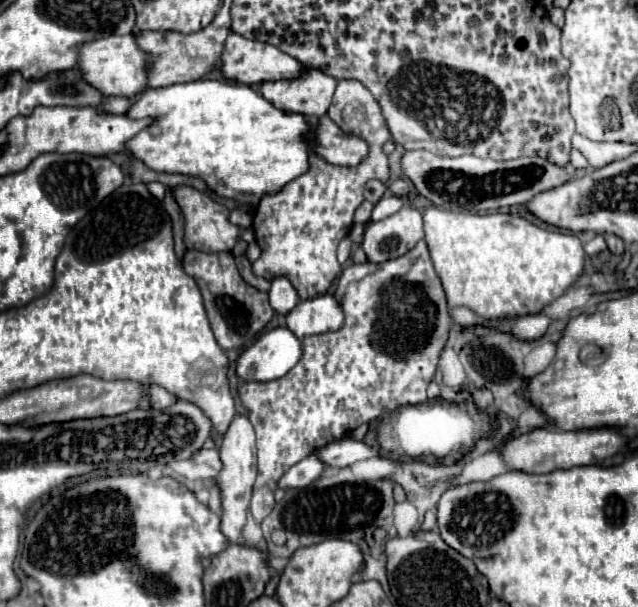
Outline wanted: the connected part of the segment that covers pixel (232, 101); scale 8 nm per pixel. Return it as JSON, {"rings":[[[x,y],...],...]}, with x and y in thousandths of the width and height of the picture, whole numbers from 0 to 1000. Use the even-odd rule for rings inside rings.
{"rings":[[[299,133],[284,140],[265,140],[252,147],[230,147],[199,183],[202,193],[240,193],[243,203],[224,213],[215,226],[199,236],[208,259],[221,262],[240,282],[309,288],[335,318],[348,326],[367,320],[371,333],[392,338],[397,353],[406,328],[415,318],[434,318],[447,301],[469,292],[484,278],[484,252],[491,239],[491,209],[478,189],[450,186],[428,176],[409,153],[397,150],[390,140],[353,137],[353,133]]]}

